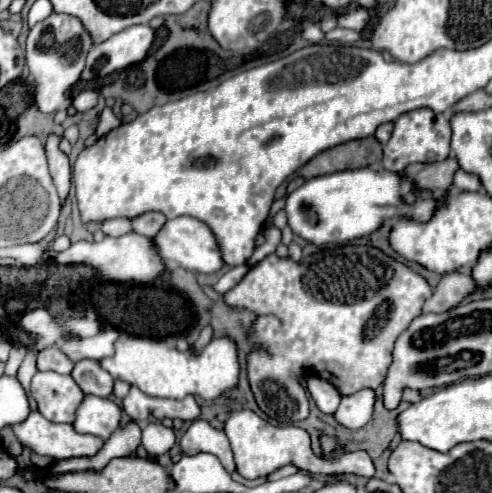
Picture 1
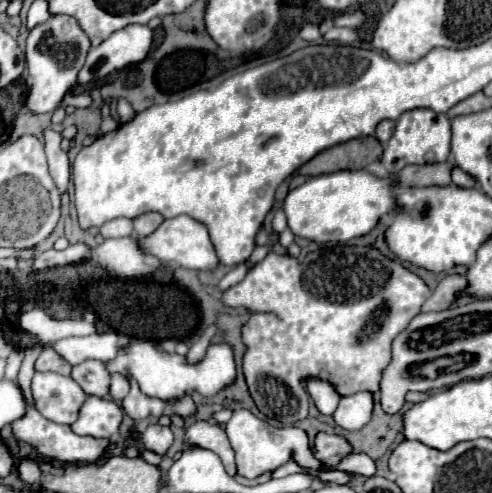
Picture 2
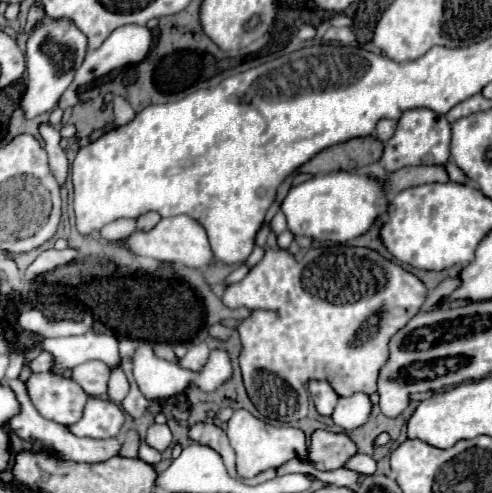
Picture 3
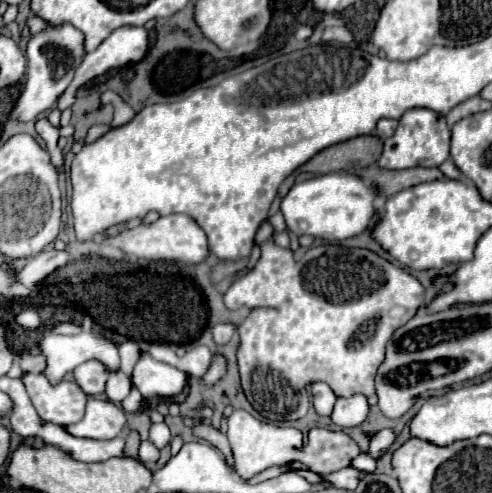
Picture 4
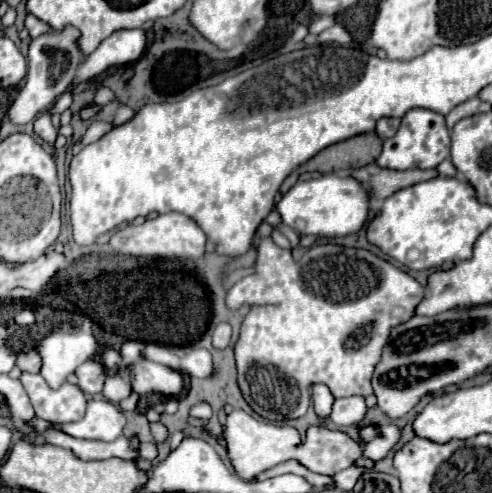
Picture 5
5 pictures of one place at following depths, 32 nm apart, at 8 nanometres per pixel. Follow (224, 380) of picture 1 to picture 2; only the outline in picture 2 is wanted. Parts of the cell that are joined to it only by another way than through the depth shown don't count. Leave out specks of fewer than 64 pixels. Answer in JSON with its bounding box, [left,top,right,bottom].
[106,340,236,398]

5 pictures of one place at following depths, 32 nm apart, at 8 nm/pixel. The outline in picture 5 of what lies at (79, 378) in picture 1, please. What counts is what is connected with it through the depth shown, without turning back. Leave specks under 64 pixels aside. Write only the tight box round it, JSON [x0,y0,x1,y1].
[76,360,108,396]

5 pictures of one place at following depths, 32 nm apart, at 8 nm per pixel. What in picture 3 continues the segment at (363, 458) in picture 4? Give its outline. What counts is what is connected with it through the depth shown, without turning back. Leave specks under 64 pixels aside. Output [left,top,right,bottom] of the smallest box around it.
[344,454,376,476]

